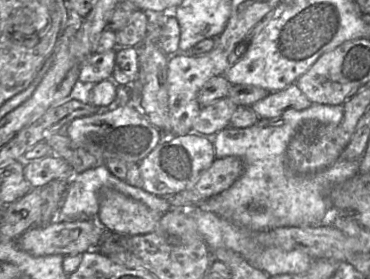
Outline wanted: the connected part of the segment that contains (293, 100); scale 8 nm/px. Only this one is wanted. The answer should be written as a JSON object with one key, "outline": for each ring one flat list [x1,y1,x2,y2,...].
{"outline":[[296,84,285,89,271,92,263,99,250,106,259,119,271,119,287,110,304,110,312,105,311,101,300,91]]}

